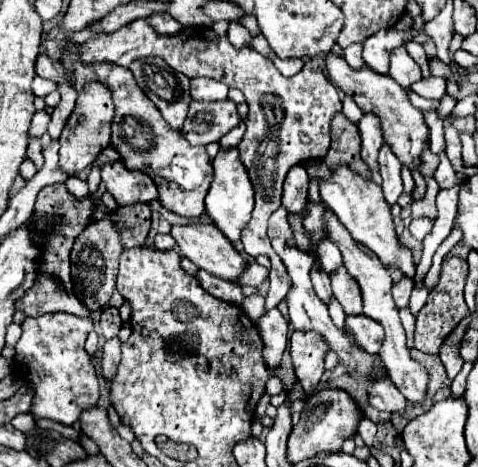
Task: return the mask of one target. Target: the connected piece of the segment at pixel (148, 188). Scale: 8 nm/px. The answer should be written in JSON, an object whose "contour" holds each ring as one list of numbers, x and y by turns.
{"contour":[[112,162,102,168,102,182,122,206,126,204,146,204,158,198,156,184,150,176,142,172,130,172,122,162]]}

